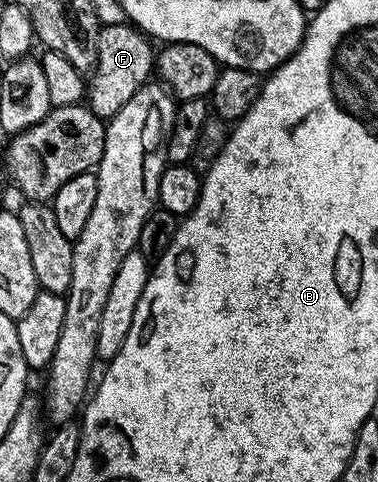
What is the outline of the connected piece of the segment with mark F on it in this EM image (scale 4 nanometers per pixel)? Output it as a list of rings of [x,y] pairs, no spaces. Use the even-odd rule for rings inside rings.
[[[133,24],[102,25],[99,28],[98,61],[92,70],[94,78],[91,76],[88,81],[88,106],[96,116],[103,119],[115,117],[120,107],[124,107],[124,103],[128,103],[128,99],[132,99],[132,95],[136,95],[136,91],[140,91],[140,87],[151,80],[156,69],[156,53],[153,48],[150,50],[150,45],[152,46],[151,38]]]

